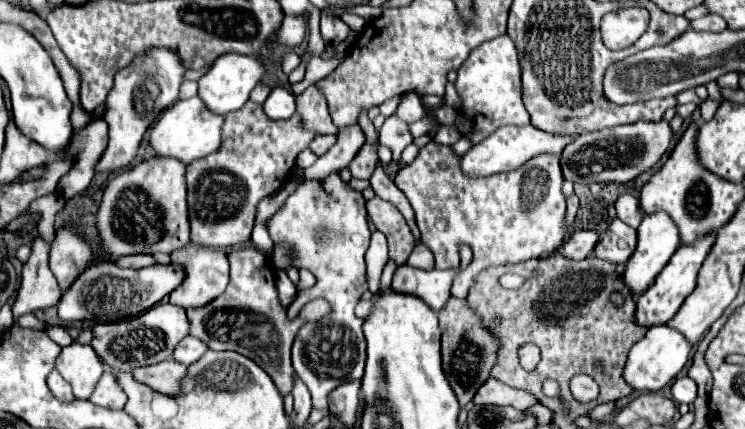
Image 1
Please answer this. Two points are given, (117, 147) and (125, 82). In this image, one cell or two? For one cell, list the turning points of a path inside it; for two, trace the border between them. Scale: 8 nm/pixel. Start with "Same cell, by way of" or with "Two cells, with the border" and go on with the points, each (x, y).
Same cell, by way of (123, 136)

